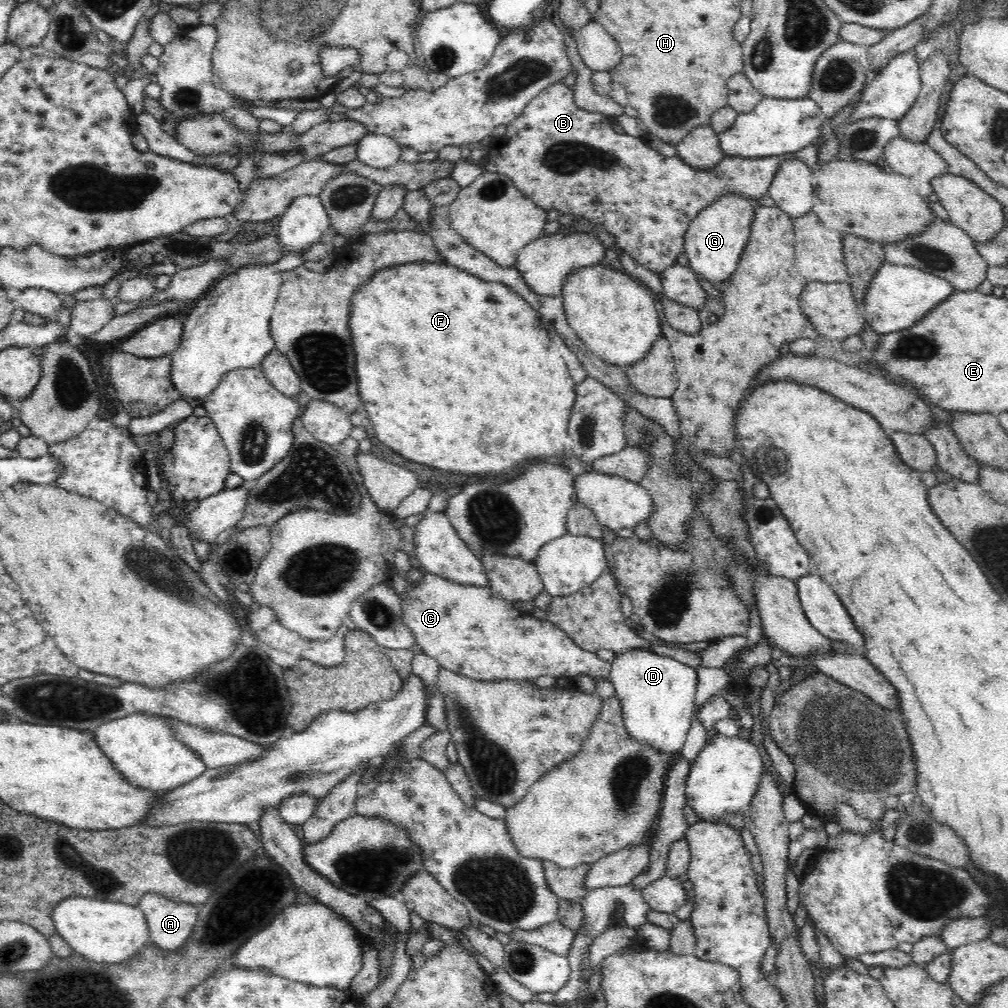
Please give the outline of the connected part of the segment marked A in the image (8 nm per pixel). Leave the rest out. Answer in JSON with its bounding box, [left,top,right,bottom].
[138,893,199,953]

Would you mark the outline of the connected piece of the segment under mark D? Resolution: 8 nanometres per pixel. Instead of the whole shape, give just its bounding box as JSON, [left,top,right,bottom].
[609,647,698,756]

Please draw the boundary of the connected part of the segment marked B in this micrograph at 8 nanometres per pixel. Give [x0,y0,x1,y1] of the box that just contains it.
[482,81,823,274]

